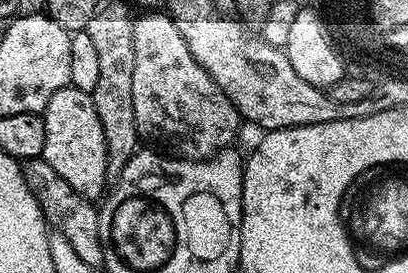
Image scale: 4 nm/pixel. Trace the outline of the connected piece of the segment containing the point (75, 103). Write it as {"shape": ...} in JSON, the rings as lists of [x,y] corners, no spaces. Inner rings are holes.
{"shape":[[[72,85],[58,88],[58,92],[50,96],[50,104],[46,104],[43,115],[46,124],[46,148],[43,159],[70,184],[71,188],[74,188],[75,192],[84,198],[99,199],[110,182],[108,141],[102,132],[98,112],[94,112],[92,96]]]}

